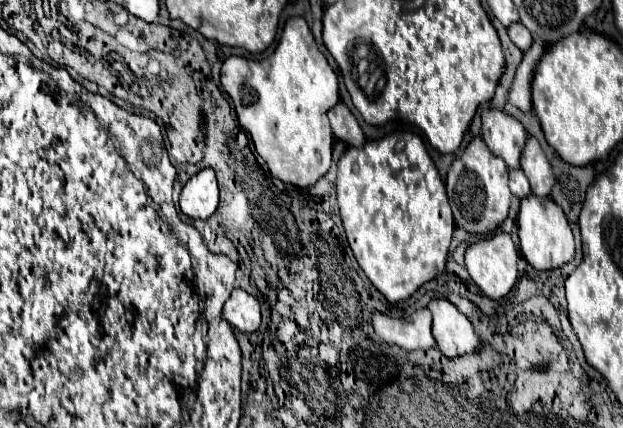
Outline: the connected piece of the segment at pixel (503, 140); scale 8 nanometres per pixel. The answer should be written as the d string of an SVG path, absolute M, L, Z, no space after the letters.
M486 109L482 113L482 137L488 149L502 157L510 169L520 167L520 153L528 135L518 119L498 109Z

